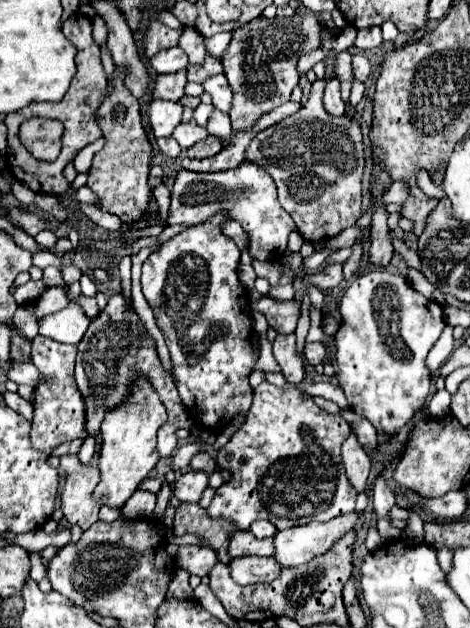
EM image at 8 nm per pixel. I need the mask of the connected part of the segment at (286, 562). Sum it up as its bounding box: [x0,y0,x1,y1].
[274,511,358,567]

